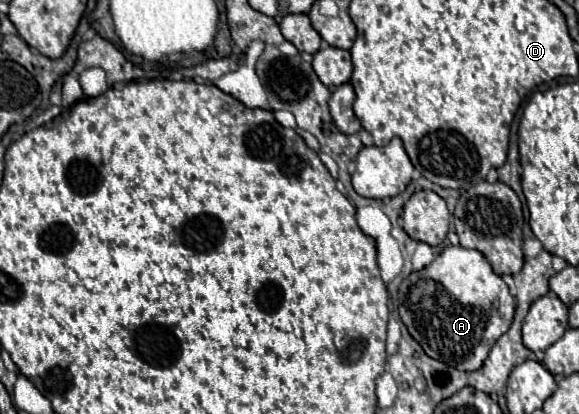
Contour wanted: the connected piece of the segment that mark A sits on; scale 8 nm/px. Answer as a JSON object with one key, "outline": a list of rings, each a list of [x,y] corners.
{"outline":[[[447,245],[431,265],[413,271],[399,285],[399,313],[429,357],[461,371],[475,371],[487,359],[493,343],[509,329],[515,299],[481,251]]]}

